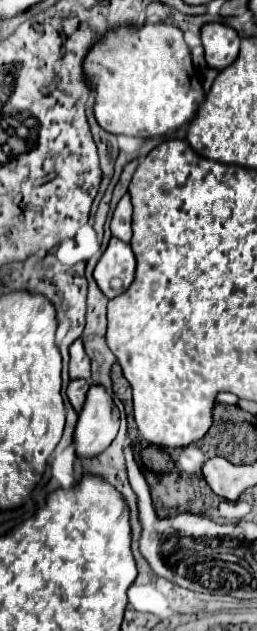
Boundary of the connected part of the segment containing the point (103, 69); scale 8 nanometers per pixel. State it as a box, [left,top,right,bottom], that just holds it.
[85,22,205,138]

